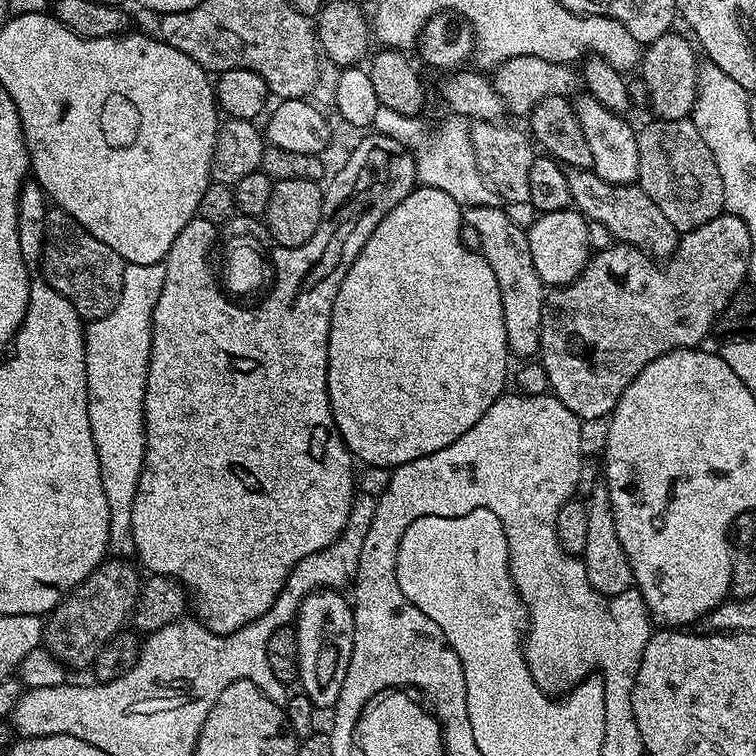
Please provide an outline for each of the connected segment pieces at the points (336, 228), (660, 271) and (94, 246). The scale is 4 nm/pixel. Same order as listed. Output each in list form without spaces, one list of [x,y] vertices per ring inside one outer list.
[[[369,134],[364,136],[356,144],[356,149],[348,156],[348,161],[340,168],[336,180],[340,184],[352,184],[352,188],[348,188],[344,192],[344,197],[340,200],[340,205],[330,211],[323,217],[317,232],[309,238],[302,246],[294,246],[293,248],[277,247],[276,253],[271,253],[270,259],[274,269],[274,279],[271,281],[270,287],[267,289],[264,301],[257,308],[239,308],[222,291],[221,285],[218,283],[217,273],[208,265],[208,255],[212,252],[212,247],[216,244],[216,232],[218,236],[217,225],[206,222],[199,218],[193,218],[186,226],[182,226],[182,234],[178,234],[178,238],[174,238],[174,246],[170,246],[168,255],[164,257],[163,264],[166,266],[166,282],[162,286],[162,294],[158,294],[158,302],[154,306],[154,314],[152,315],[152,349],[150,350],[150,366],[148,367],[148,381],[146,382],[146,398],[144,399],[144,437],[146,438],[146,446],[144,447],[144,469],[138,478],[138,490],[134,494],[134,514],[132,515],[132,533],[134,534],[134,546],[136,547],[135,555],[140,556],[139,563],[149,569],[149,573],[158,576],[169,576],[171,580],[177,580],[179,584],[184,585],[189,597],[191,607],[196,607],[194,612],[195,619],[199,620],[204,627],[209,628],[211,632],[216,632],[220,636],[230,634],[234,630],[238,630],[242,626],[246,626],[250,622],[254,622],[254,618],[262,618],[262,614],[266,614],[266,610],[270,610],[270,606],[274,606],[274,602],[280,596],[282,586],[288,581],[288,575],[294,570],[294,566],[298,562],[302,562],[302,558],[306,558],[310,554],[314,554],[318,550],[322,550],[328,544],[333,544],[335,540],[344,532],[344,527],[348,525],[350,518],[350,510],[352,509],[352,501],[358,492],[358,472],[352,469],[354,465],[354,457],[349,452],[348,447],[344,444],[342,434],[338,430],[338,426],[334,422],[334,414],[330,406],[330,398],[328,397],[328,339],[330,338],[330,318],[334,310],[334,298],[338,294],[338,290],[342,286],[342,278],[346,278],[346,270],[350,270],[350,266],[354,262],[354,258],[358,258],[358,254],[362,250],[362,246],[366,246],[366,242],[370,238],[370,234],[374,234],[376,222],[378,219],[378,211],[376,212],[376,204],[380,210],[387,210],[397,204],[403,197],[408,195],[412,188],[412,175],[410,174],[410,166],[406,158],[406,150],[398,147],[395,140],[387,136],[377,136]]]
[[[721,218],[712,221],[710,224],[704,224],[701,228],[689,228],[681,231],[673,239],[671,248],[663,254],[659,254],[657,251],[649,248],[647,244],[642,244],[640,241],[631,238],[617,238],[612,244],[607,244],[601,248],[593,247],[588,255],[584,257],[574,274],[567,276],[564,280],[551,281],[544,289],[544,337],[542,338],[540,356],[544,361],[546,370],[550,370],[552,387],[558,393],[560,403],[565,404],[577,418],[583,418],[585,421],[587,421],[586,419],[592,420],[595,416],[600,416],[600,418],[607,417],[614,406],[614,402],[618,402],[622,390],[626,390],[626,386],[630,386],[633,378],[655,356],[671,348],[680,348],[684,344],[699,345],[703,341],[700,339],[711,328],[713,331],[720,315],[726,310],[728,303],[732,301],[732,295],[738,289],[745,287],[749,270],[750,238],[744,227],[731,218]]]
[[[60,220],[60,224],[52,224],[52,240],[47,237],[44,240],[44,251],[48,254],[48,264],[41,261],[39,271],[44,275],[43,283],[55,290],[59,295],[65,296],[78,310],[80,319],[91,322],[110,314],[122,294],[122,278],[126,271],[126,265],[122,257],[114,254],[106,242],[98,242],[82,225],[75,220],[72,228]]]

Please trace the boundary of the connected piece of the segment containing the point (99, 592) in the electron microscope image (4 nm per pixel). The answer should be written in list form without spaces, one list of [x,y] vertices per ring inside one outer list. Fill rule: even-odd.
[[[124,558],[105,559],[104,563],[97,566],[73,592],[69,592],[64,597],[64,601],[59,606],[47,613],[46,623],[44,624],[44,635],[42,637],[43,647],[47,648],[50,654],[54,654],[54,658],[58,658],[69,669],[87,669],[91,665],[93,658],[98,654],[101,646],[115,632],[121,631],[129,623],[132,608],[136,605],[138,579],[136,580],[137,565],[135,563],[133,563],[134,565],[128,563],[132,562]]]

